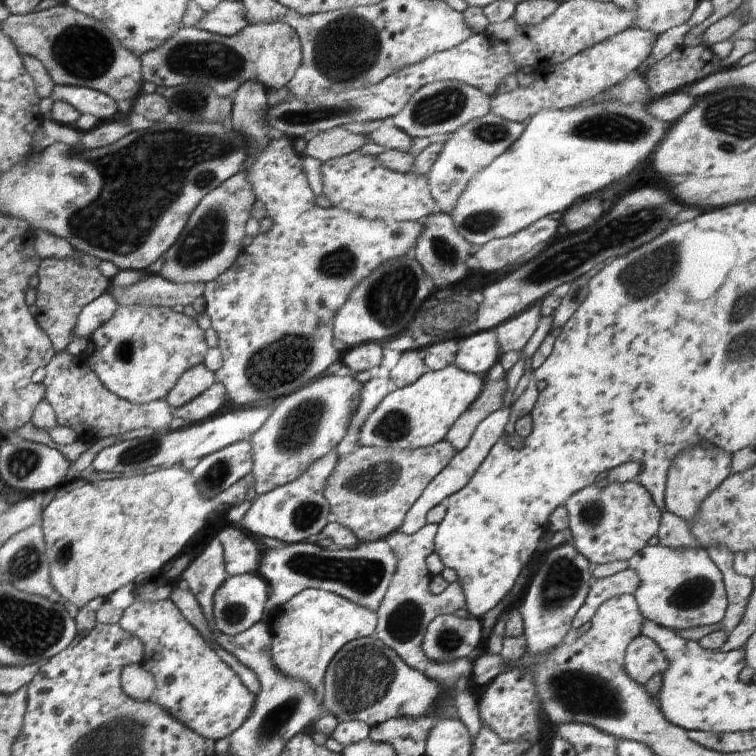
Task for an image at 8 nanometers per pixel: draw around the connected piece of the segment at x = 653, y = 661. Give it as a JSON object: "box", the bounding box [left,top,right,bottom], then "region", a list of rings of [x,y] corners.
{"box":[624,635,668,686],"region":[[[638,635],[626,649],[624,670],[636,684],[644,686],[654,674],[668,670],[668,658],[650,637]]]}

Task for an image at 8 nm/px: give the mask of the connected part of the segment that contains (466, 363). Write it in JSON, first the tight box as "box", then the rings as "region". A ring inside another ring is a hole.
{"box":[455,330,499,378],"region":[[[487,330],[461,338],[455,365],[483,378],[499,360],[499,346],[495,330]]]}

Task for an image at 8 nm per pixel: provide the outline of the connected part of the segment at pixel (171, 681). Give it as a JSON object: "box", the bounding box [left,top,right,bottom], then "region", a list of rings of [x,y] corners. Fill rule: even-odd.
{"box":[118,597,255,740],"region":[[[136,597],[124,610],[118,626],[142,642],[140,663],[156,682],[148,702],[154,702],[202,738],[224,740],[252,714],[255,695],[168,597],[156,602],[142,602]]]}

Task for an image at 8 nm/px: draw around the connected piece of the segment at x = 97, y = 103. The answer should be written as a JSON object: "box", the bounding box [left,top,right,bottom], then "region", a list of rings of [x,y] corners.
{"box":[50,85,117,122],"region":[[[54,85],[50,98],[53,102],[67,102],[80,114],[99,118],[100,122],[112,120],[117,112],[116,101],[103,92],[88,87]]]}

